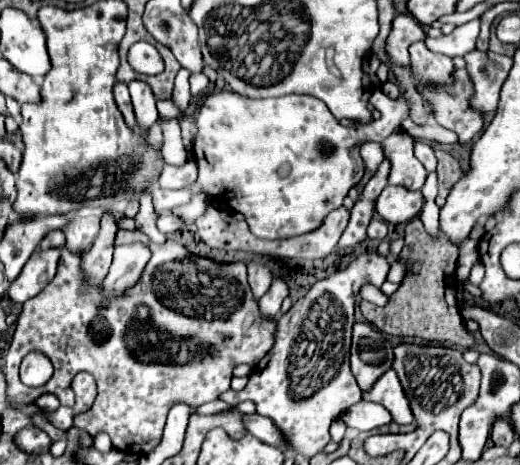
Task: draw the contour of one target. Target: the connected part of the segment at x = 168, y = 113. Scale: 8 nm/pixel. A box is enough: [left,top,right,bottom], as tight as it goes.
[157,101,179,121]

